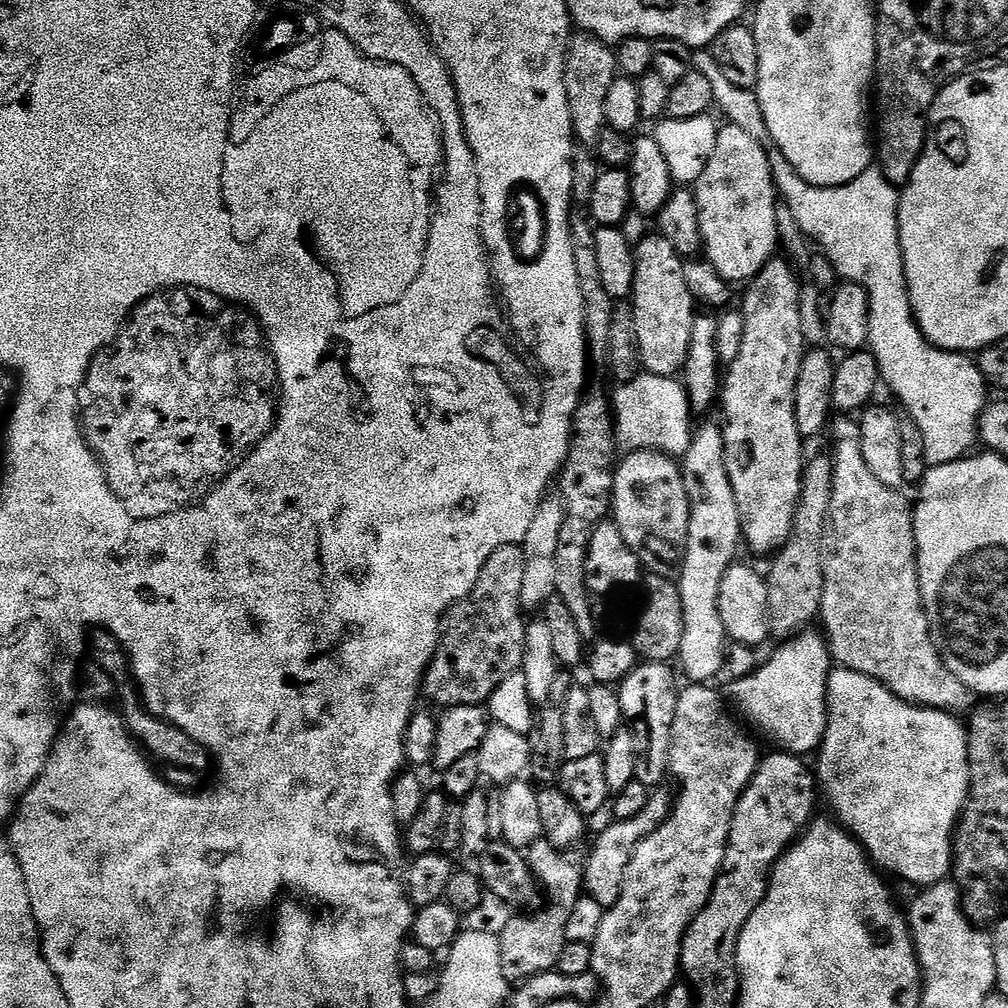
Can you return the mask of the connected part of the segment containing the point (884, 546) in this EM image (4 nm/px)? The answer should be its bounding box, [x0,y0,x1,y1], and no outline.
[819,418,974,714]

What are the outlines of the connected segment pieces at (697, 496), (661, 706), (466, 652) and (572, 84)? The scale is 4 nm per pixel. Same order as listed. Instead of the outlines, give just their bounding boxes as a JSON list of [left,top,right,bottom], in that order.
[[678,423,742,684],[618,662,678,786],[422,544,526,710],[564,34,616,146]]

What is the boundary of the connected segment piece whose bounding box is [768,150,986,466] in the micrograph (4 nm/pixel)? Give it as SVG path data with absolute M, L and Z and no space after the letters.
M778 150L769 151L768 161L772 166L772 177L776 182L778 196L783 203L788 205L790 214L794 214L794 222L798 222L800 229L804 231L804 235L809 241L820 243L823 255L832 264L836 270L836 275L841 281L857 284L868 291L870 298L870 334L868 335L868 348L874 354L874 358L878 362L878 370L880 378L885 389L889 388L894 395L900 399L902 407L908 411L910 419L916 423L916 428L920 431L920 440L924 443L924 456L929 461L929 465L949 464L955 460L963 460L973 451L972 447L978 444L978 425L980 416L986 407L986 399L984 400L984 388L986 389L986 381L984 375L980 373L979 363L971 355L962 352L943 352L941 348L936 348L922 334L922 330L916 325L916 317L912 315L912 303L908 297L908 283L906 282L906 274L904 273L904 255L902 254L902 246L900 245L900 227L898 226L898 214L900 213L900 192L897 185L891 184L879 167L873 166L867 168L858 178L854 178L854 182L850 182L846 186L838 186L837 188L819 188L813 184L807 184L802 177L794 170L794 166L790 166L788 159Z

